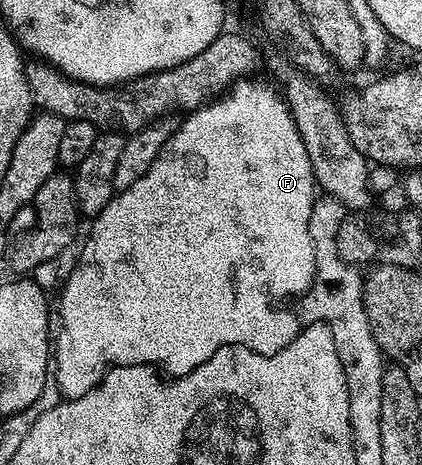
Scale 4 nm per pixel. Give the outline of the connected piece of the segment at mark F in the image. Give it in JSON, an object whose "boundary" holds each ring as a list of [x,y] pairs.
{"boundary":[[[256,79],[238,80],[207,105],[191,110],[185,116],[188,118],[177,124],[156,161],[150,163],[150,171],[146,171],[138,183],[130,183],[130,187],[113,195],[110,203],[106,203],[106,207],[91,222],[92,230],[80,249],[80,262],[73,267],[72,274],[69,277],[67,274],[62,281],[60,334],[54,337],[54,383],[60,388],[61,398],[86,395],[99,385],[101,377],[114,365],[165,365],[172,377],[181,377],[206,363],[214,351],[227,345],[245,345],[256,353],[277,353],[300,332],[302,325],[297,314],[292,314],[284,304],[288,297],[296,299],[307,293],[316,274],[314,243],[310,239],[310,207],[316,202],[318,186],[311,171],[310,157],[284,97],[277,90],[275,93],[266,82],[252,80]]]}

